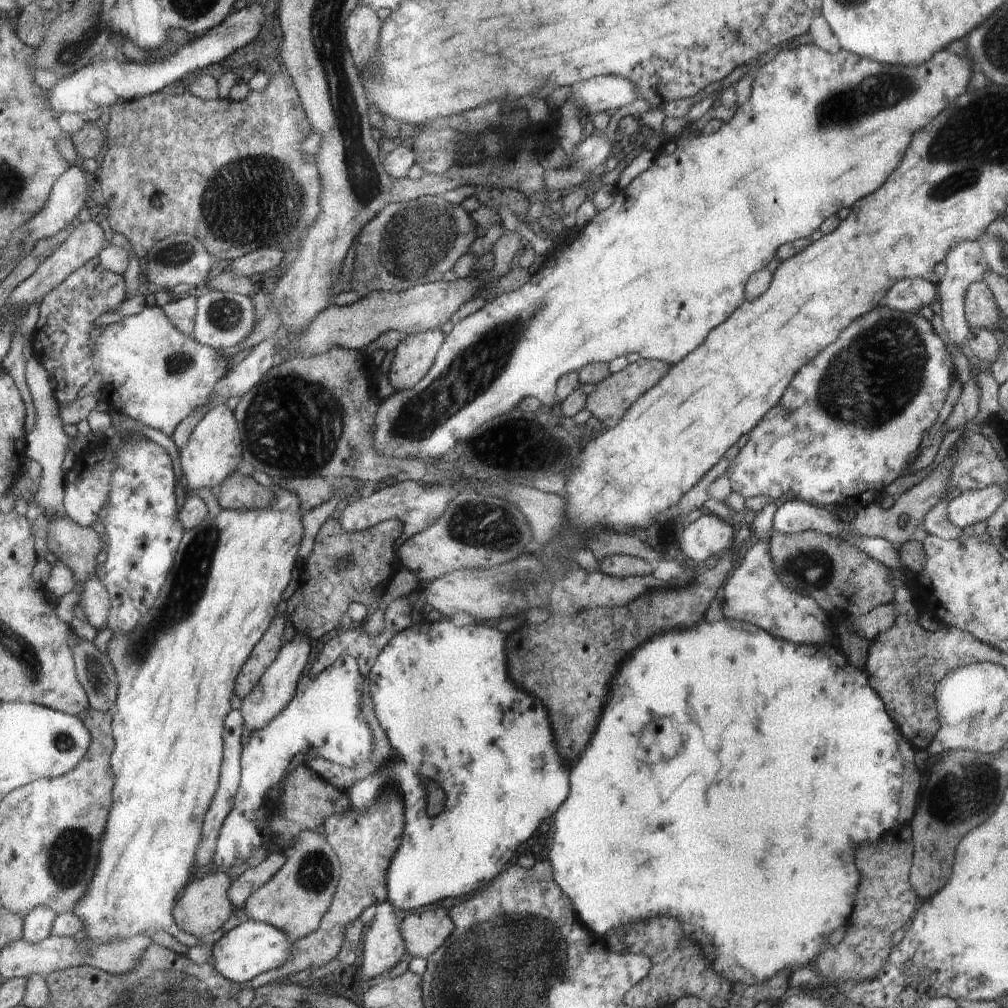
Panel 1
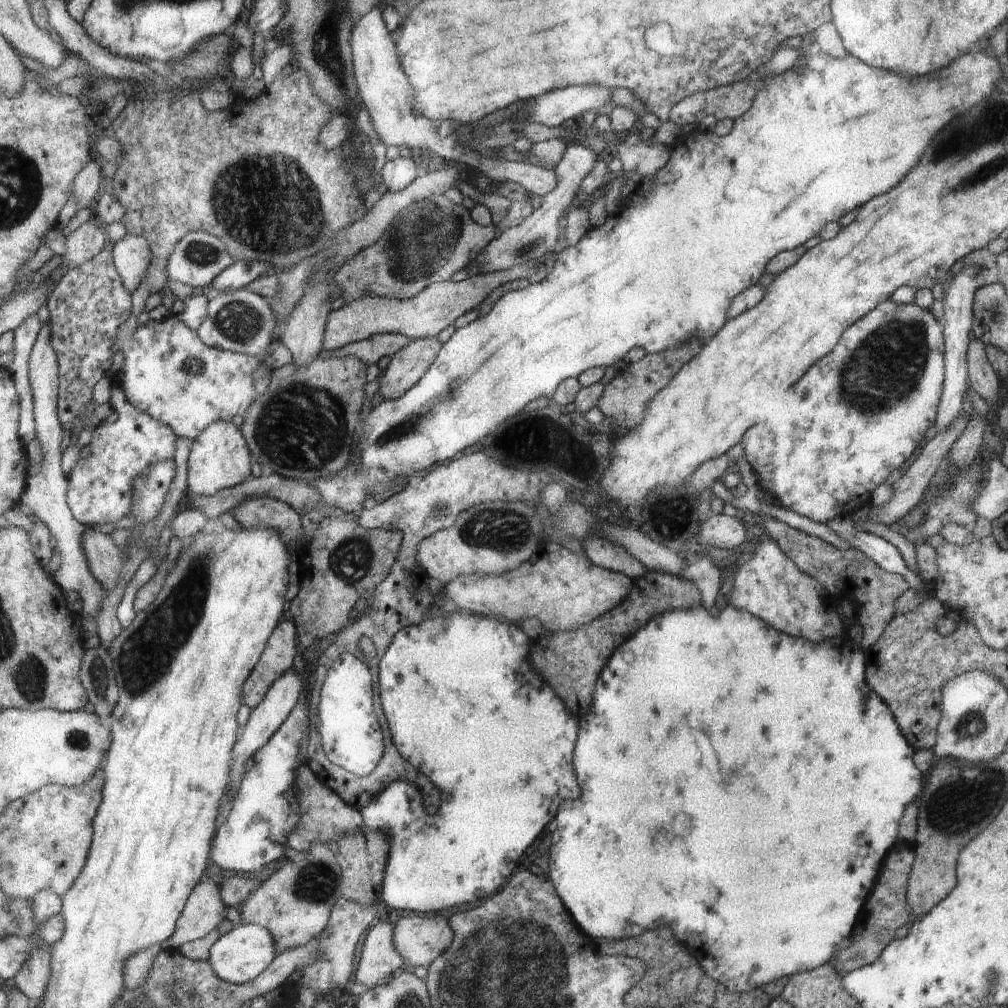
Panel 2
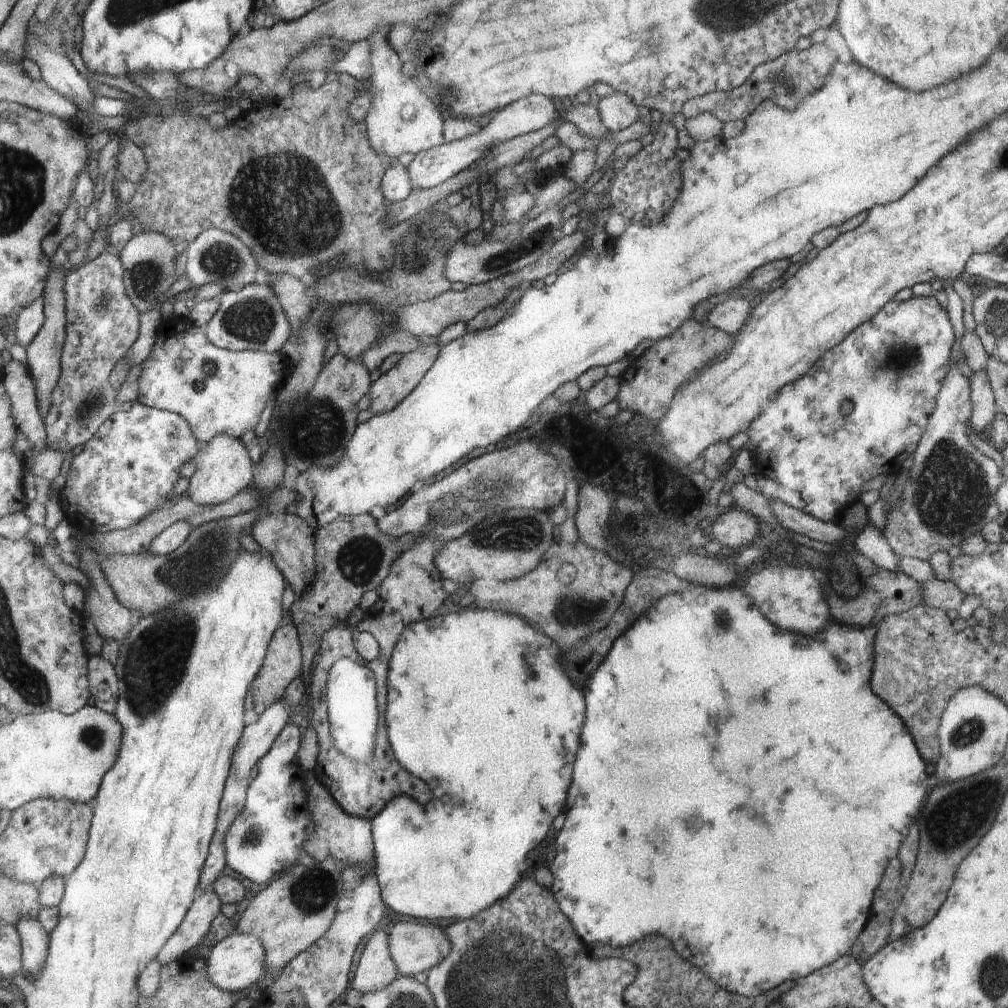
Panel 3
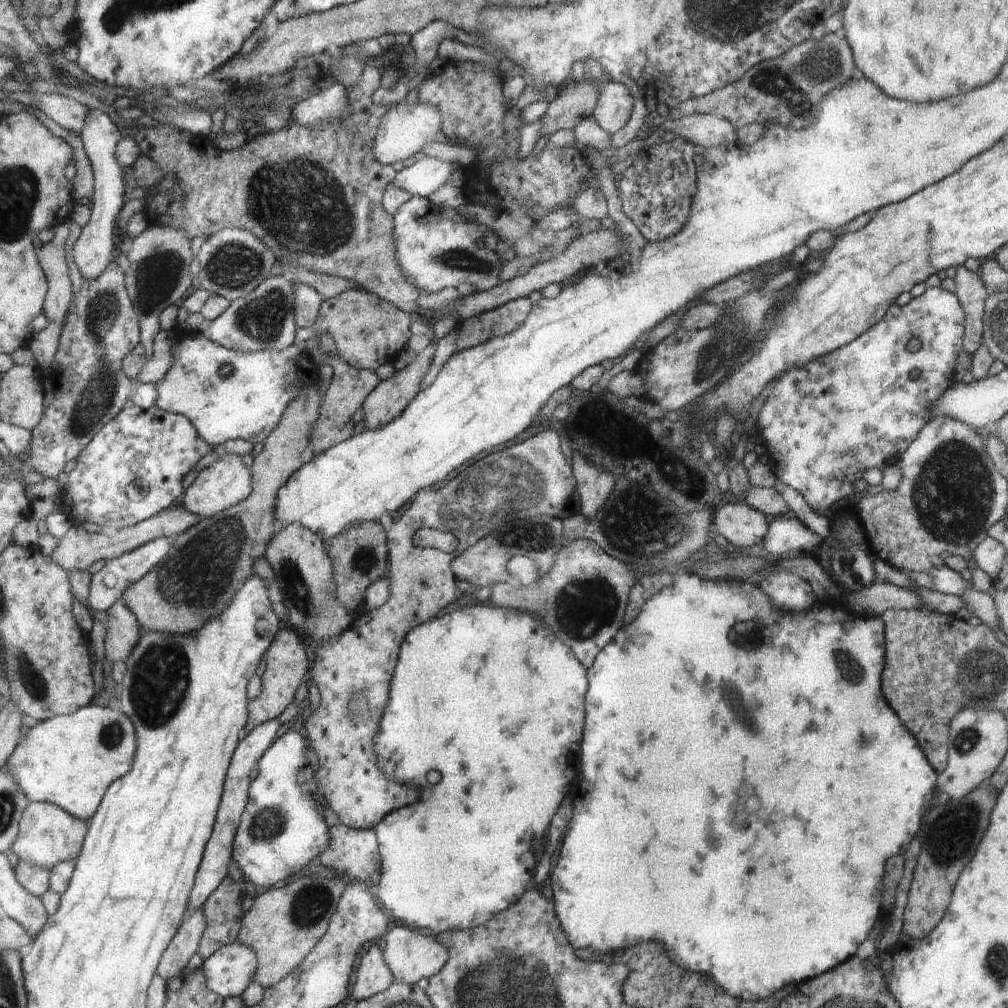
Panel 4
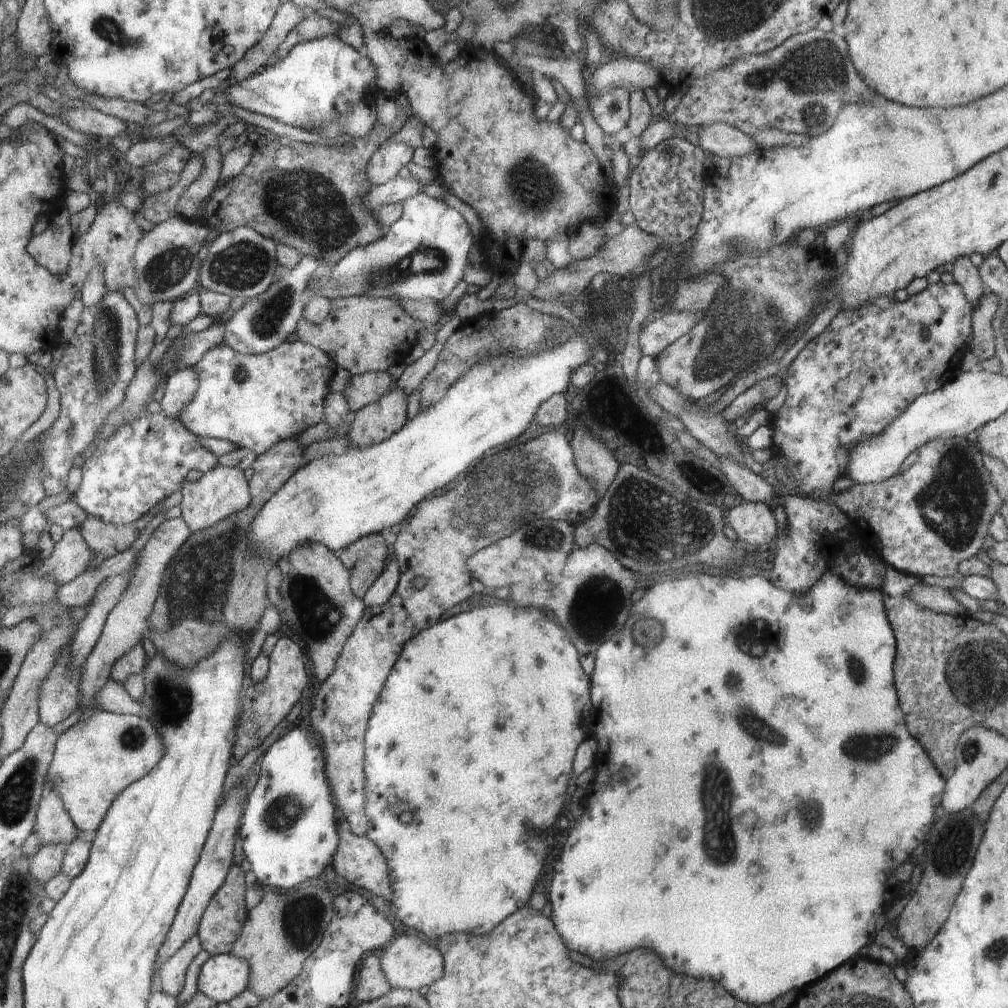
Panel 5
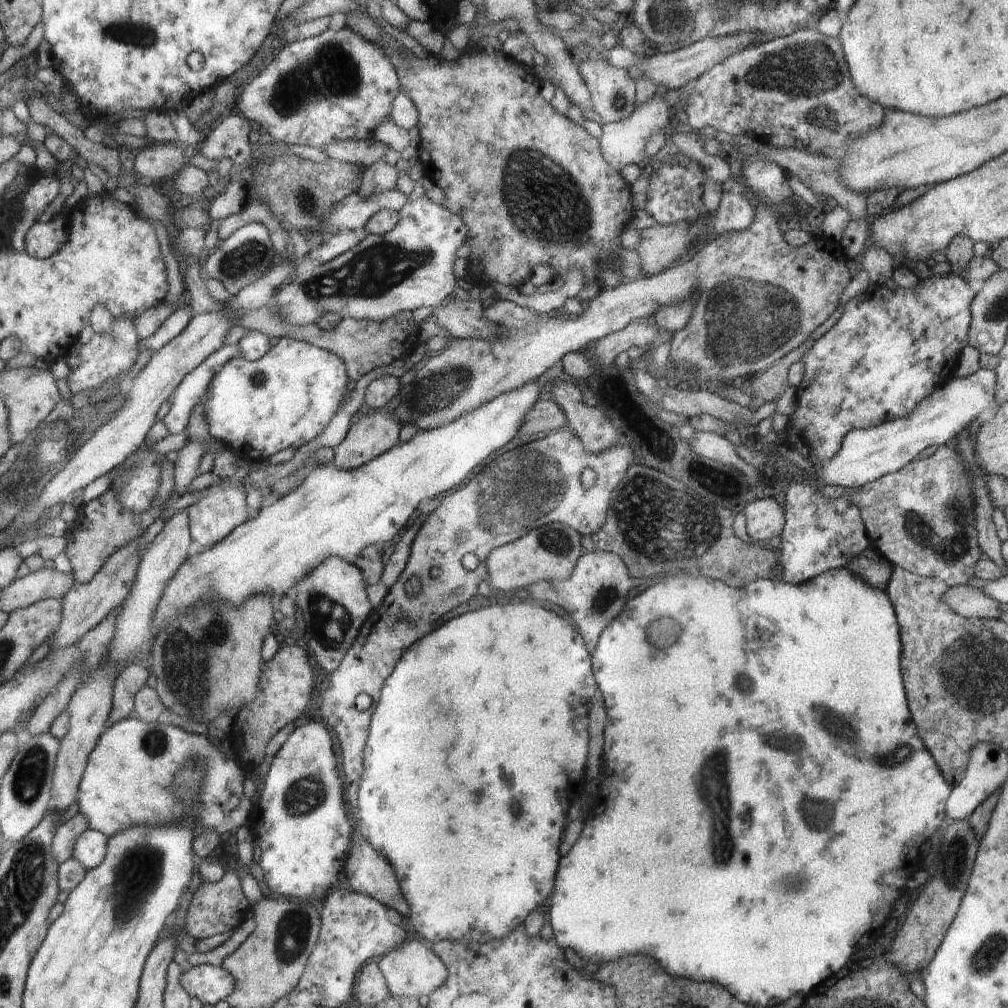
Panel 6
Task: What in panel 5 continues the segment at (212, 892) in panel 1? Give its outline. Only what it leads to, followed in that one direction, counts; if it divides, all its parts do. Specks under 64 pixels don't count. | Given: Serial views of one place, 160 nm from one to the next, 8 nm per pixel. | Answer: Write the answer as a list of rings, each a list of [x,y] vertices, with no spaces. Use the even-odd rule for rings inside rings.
[[[197,935],[190,936],[174,956],[170,956],[160,968],[156,969],[156,986],[177,998],[184,986],[186,968],[190,966],[190,962],[196,958],[198,952],[200,952],[200,940]]]

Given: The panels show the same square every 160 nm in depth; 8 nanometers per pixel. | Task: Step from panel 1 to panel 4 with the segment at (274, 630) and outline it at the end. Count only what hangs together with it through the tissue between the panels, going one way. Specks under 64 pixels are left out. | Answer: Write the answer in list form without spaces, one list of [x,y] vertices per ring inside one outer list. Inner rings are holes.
[[[283,628],[272,640],[269,651],[266,652],[266,670],[262,676],[261,692],[249,704],[249,723],[246,724],[248,731],[278,718],[292,704],[296,688],[300,686],[300,682],[304,680],[304,674],[308,672],[309,656],[306,656],[306,651],[300,646],[298,636],[291,628]]]

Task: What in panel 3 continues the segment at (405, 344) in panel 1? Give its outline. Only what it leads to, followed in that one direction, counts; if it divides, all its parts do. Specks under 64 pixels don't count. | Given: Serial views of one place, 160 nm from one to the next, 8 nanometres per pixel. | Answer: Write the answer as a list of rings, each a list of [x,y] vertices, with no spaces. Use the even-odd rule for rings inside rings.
[[[436,344],[418,346],[417,350],[403,356],[395,367],[373,382],[370,388],[371,405],[374,415],[393,410],[404,401],[420,384],[426,372],[436,362],[438,346]]]

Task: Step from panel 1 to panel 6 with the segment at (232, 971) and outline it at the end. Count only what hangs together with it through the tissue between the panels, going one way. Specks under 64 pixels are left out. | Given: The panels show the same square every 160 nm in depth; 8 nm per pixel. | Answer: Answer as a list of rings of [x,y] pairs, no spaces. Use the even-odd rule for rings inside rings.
[[[201,964],[181,974],[181,984],[190,996],[196,996],[203,1005],[228,999],[236,987],[233,976],[222,967]]]

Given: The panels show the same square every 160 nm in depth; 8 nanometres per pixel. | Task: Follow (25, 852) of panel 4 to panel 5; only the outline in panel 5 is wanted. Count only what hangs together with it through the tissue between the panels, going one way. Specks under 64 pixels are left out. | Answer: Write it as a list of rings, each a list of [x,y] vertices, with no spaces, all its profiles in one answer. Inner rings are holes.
[[[47,784],[38,808],[32,849],[38,850],[50,844],[72,846],[72,842],[78,838],[78,832],[79,829],[64,804],[64,798],[54,792],[52,784]]]

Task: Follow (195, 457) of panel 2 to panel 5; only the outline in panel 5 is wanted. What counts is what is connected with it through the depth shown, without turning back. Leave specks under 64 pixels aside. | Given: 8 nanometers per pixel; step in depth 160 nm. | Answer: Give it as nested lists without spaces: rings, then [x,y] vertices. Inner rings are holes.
[[[216,466],[209,472],[204,473],[197,482],[186,482],[182,484],[182,520],[189,525],[192,532],[210,528],[226,520],[228,516],[249,508],[250,492],[248,482],[244,480],[244,472],[240,467],[230,468],[228,466]]]

